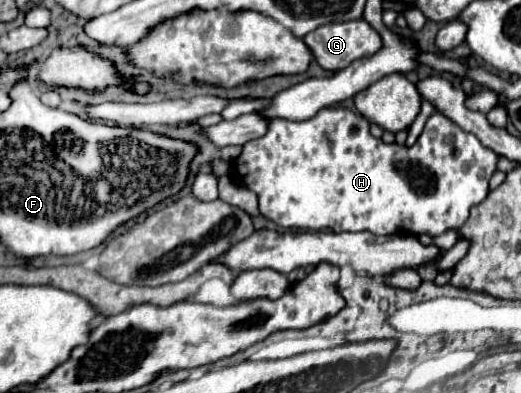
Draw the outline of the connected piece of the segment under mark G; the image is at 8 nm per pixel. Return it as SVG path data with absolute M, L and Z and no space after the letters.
M345 21L345 23L327 23L311 31L307 37L303 37L303 43L313 53L313 59L327 71L339 71L345 69L349 63L353 63L359 57L369 57L379 49L379 33L365 21Z

